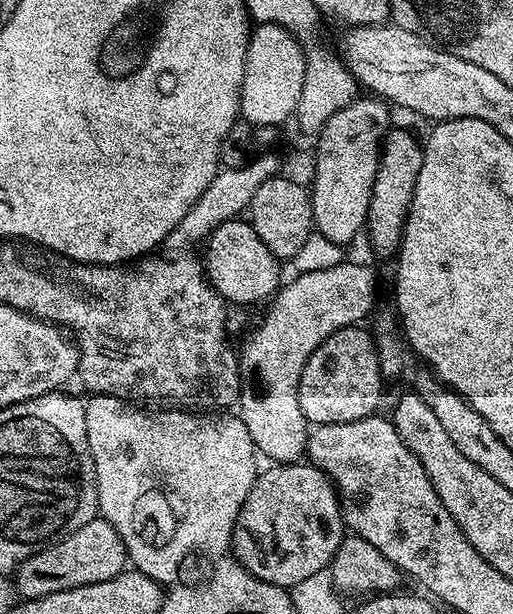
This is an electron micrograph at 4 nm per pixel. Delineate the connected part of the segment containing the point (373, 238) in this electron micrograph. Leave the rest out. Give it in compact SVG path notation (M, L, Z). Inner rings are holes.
M392 128L379 147L379 166L377 179L373 183L373 195L369 199L369 211L365 226L365 238L371 249L379 257L394 258L403 241L403 225L407 221L407 212L417 187L417 175L421 175L423 146L420 138L415 138L407 129Z

